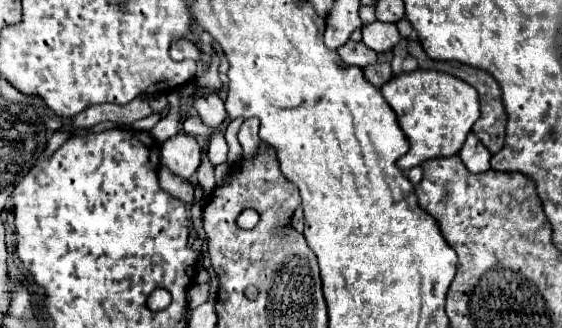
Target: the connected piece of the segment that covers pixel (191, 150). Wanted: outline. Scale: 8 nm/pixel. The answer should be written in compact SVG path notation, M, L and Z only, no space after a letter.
M177 133L161 143L161 163L167 165L175 175L189 179L199 167L201 145L187 133Z

